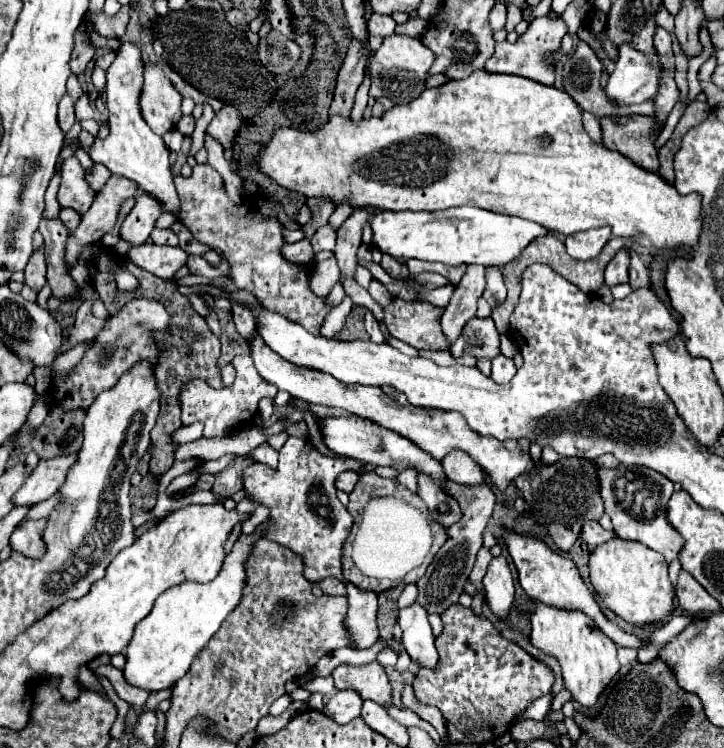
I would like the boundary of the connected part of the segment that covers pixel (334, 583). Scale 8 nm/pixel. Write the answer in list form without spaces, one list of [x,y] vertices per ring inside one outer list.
[[[324,578],[320,582],[320,588],[328,596],[344,596],[346,594],[346,584],[342,580],[336,580],[336,578]]]

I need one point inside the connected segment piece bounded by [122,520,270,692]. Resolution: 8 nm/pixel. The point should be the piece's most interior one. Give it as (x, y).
(183, 619)

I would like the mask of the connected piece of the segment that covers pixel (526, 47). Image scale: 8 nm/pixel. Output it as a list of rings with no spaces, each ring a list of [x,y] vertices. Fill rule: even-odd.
[[[534,18],[528,26],[528,30],[518,38],[516,44],[510,42],[502,42],[496,44],[496,52],[494,56],[486,62],[486,70],[488,72],[498,72],[498,74],[516,74],[516,76],[524,76],[524,78],[532,78],[536,82],[542,84],[554,84],[554,70],[542,60],[544,54],[550,54],[554,50],[560,48],[560,40],[566,34],[566,24],[560,20],[550,20],[550,18]]]

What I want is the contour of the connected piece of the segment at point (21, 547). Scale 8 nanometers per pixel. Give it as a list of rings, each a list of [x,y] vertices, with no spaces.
[[[48,518],[42,520],[24,520],[22,524],[18,524],[18,528],[14,530],[12,538],[10,538],[10,546],[28,556],[28,558],[42,558],[46,546],[42,540],[42,532],[44,526],[48,526]]]

